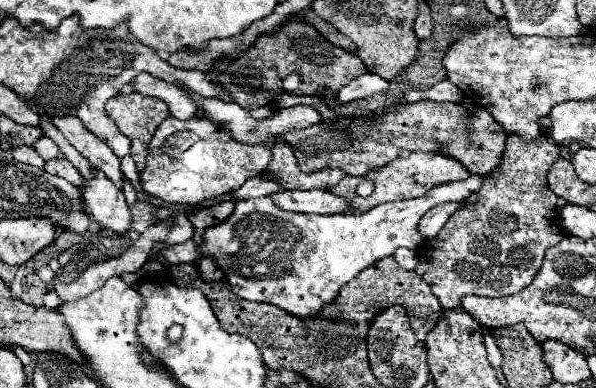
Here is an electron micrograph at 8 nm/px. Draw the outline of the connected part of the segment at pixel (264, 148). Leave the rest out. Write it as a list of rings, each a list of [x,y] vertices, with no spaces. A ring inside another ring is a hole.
[[[168,117],[150,141],[140,183],[148,195],[168,205],[198,205],[206,199],[230,195],[240,189],[246,179],[262,175],[270,163],[274,143],[276,139],[270,137],[258,145],[244,145],[234,141],[228,131],[208,123],[206,117],[192,117],[186,121]]]

